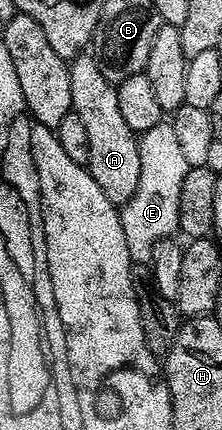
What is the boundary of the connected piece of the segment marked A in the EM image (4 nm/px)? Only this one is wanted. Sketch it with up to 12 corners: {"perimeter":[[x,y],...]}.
{"perimeter":[[93,53],[69,63],[91,176],[112,204],[140,184],[139,135]]}

